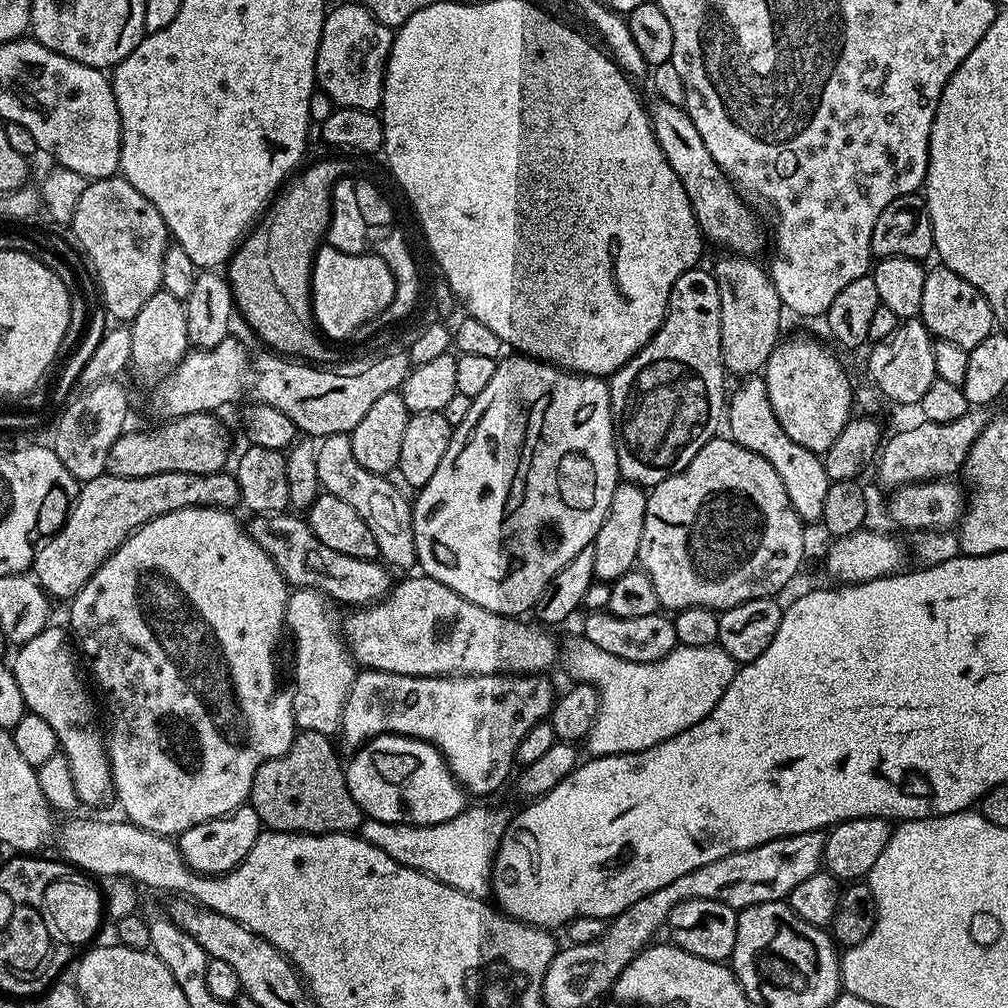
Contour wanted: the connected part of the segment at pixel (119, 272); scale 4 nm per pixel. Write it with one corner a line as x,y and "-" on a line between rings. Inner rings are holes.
115,174
104,179
93,179
88,183
79,198
77,209
70,225
70,231
76,235
78,243
84,247
92,268
96,271
96,280
100,283
100,296
104,299
104,308
113,316
116,322
131,322
142,310
143,304
150,298
150,294
161,291
163,282
163,256
166,254
170,237
168,228
164,225
162,214
130,182
123,176

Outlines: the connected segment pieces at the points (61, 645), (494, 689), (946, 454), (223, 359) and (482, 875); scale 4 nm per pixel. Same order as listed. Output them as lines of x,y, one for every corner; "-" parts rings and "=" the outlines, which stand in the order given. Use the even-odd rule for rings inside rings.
55,626
43,628
30,638
30,642
15,649
16,661
11,661
10,667
14,678
18,678
18,690
22,690
25,709
38,714
38,718
43,718
54,730
60,743
59,751
69,762
79,803
96,808
113,799
112,771
105,737
100,737
99,730
92,725
96,708
76,665
77,649
69,633
65,629
64,632
=
357,671
338,729
339,743
351,750
376,736
409,736
432,744
448,763
448,769
465,793
488,796
509,780
514,772
518,742
535,724
549,719
554,703
552,684
540,674
498,676
407,676
393,672
=
970,410
954,422
930,422
924,420
913,428
904,428
887,437
878,456
880,480
888,490
904,488
908,484
923,484
925,480
943,480
957,475
964,467
964,459
970,454
970,446
986,423
983,411
=
228,335
218,346
189,351
162,380
155,385
153,406
164,418
175,418
199,412
215,413
223,404
242,395
254,384
254,360
235,335
=
468,806
462,814
450,818
450,822
437,824
395,824
365,819
358,835
370,842
370,846
378,846
382,854
390,854
394,862
424,872
446,886
454,886
454,890
484,898
492,887
492,863
504,832
500,828
500,810

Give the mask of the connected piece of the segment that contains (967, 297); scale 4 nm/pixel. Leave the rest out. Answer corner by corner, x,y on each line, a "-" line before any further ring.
943,266
935,267
929,267
926,271
926,283
922,289
922,310
918,318
936,340
954,342
966,349
978,346
978,342
982,342
994,331
990,302
986,302
978,286
970,286
966,278
958,278
954,270

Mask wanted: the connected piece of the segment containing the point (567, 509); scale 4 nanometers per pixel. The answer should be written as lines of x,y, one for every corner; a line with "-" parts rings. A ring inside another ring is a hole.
509,354
497,363
494,378
487,384
486,390
472,397
470,414
466,414
466,418
462,418
462,422
453,427
450,446
446,446
446,455
442,457
438,471
431,476
430,482
426,482
426,486
415,493
411,501
414,546
418,568
423,575
442,582
442,586
450,586
450,590
462,594
462,598
494,614
520,618
535,609
542,590
546,590
546,586
560,573
562,566
576,559
578,550
592,547
592,540
610,510
610,498
621,479
616,461
616,439
612,433
608,385
607,379
582,376
578,372
556,368
553,364
545,364
542,360
534,360
523,354

